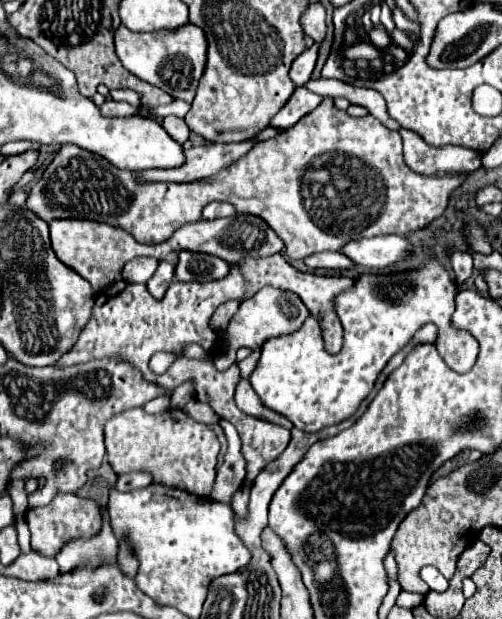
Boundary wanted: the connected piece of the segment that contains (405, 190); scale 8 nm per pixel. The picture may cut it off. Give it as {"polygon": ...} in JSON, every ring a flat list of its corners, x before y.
{"polygon":[[324,97,322,103,310,111,308,115,304,115,296,125,284,129,282,133,278,133,276,137,272,139,266,139,266,141,260,141,256,143,242,159,234,161,230,167,218,171,218,175,210,175,210,179,198,179,198,181,192,181,192,183,138,183,136,181,136,173,130,173,130,171,122,171,118,167,114,167,110,161,106,161,104,157,96,155,96,153,90,153,82,147,76,147,76,145,64,145,58,155,54,157,54,161,46,167,44,171,44,177,40,181,34,183,34,187,30,189,28,193,28,209,34,211,36,215,40,215,44,221,50,221,50,219,94,219,94,221,102,221,102,223,108,223,108,225,114,225,114,227,122,227,124,231,132,233,136,237,136,241,140,243,162,243,166,241,176,229,180,229,184,223,192,223,192,221,198,221,200,219,200,213,202,209,212,203,212,201,226,201,230,205,234,205,234,209,238,213,250,213,250,215,258,215,262,217,276,233,278,237,286,243,286,257,290,259,306,259,308,255,314,255,314,253,322,253,322,251,340,251,346,243,354,241,354,239,362,239,362,237,378,237,378,235,388,235,388,233,394,233,394,235,408,235,412,231,418,231,418,229,424,229,426,225,430,225,436,217,440,217,448,205,448,197,450,193,460,187,464,181,466,181,468,175,444,175,444,177,436,177,436,175,418,175,416,171,410,171,410,167,404,163,402,159,402,137,398,131,390,131,386,129,378,119,374,119,372,115,366,115,366,117,350,117,346,111,340,111,336,109,334,105,334,99,332,97]]}

